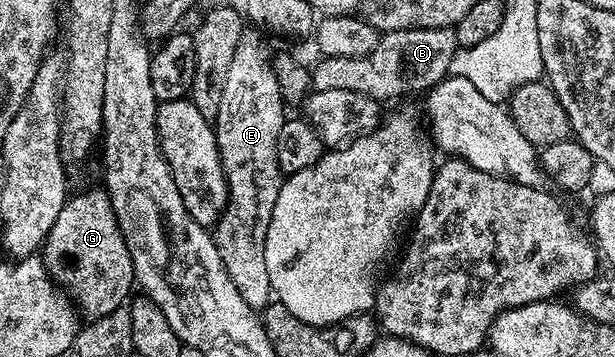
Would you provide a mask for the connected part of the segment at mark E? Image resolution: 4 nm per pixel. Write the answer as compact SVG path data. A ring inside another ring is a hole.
M248 27L245 28L244 34L238 39L238 47L234 47L234 59L230 59L230 72L226 74L226 87L222 91L222 103L218 106L218 115L214 122L218 155L222 159L222 171L226 175L226 183L228 184L228 205L224 208L224 214L220 216L219 222L214 229L218 255L222 255L222 263L230 275L234 287L238 287L238 295L242 295L242 299L246 301L248 306L257 311L263 310L264 306L269 304L270 298L273 296L270 275L266 275L266 231L270 231L270 219L274 215L274 203L278 203L278 191L285 183L285 178L278 167L276 148L278 147L278 131L282 131L282 123L286 120L286 112L284 113L286 102L280 93L280 84L276 78L274 61L271 56L268 58L268 49L264 46L264 41L259 35L261 36L255 28Z

